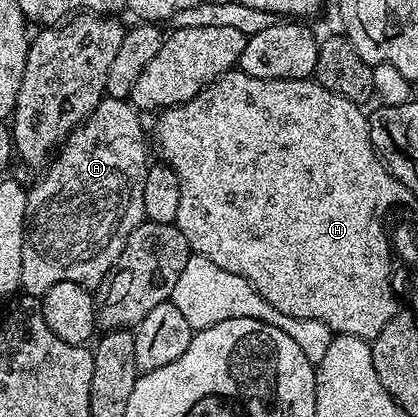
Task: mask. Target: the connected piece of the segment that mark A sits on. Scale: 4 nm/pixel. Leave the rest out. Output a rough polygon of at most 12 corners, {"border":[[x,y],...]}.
{"border":[[104,97],[28,190],[20,288],[98,288],[144,222],[140,112]]}

